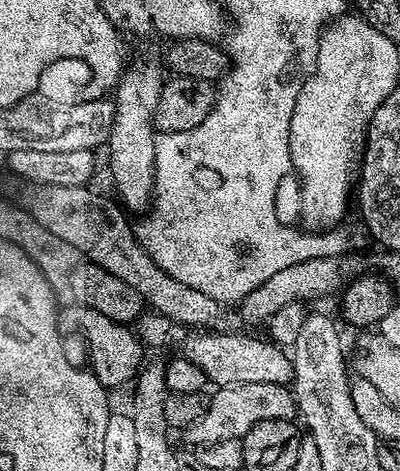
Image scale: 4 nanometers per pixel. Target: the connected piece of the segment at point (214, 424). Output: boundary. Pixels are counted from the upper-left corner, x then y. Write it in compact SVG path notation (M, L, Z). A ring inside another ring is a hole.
M247 384L246 386L217 387L212 400L207 401L202 418L186 429L186 436L195 446L213 444L223 440L240 440L258 422L292 420L297 415L296 398L291 387L282 384Z

